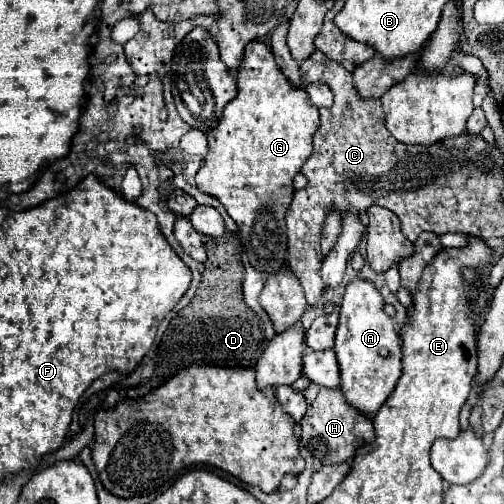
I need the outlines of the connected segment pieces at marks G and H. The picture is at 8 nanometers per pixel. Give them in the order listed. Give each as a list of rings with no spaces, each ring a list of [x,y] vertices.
[[[261,40],[251,42],[245,48],[245,58],[237,74],[237,96],[225,106],[219,126],[207,134],[209,154],[205,158],[205,164],[197,172],[195,184],[201,192],[215,196],[223,204],[223,208],[239,226],[251,266],[263,272],[265,276],[273,276],[281,266],[285,266],[287,260],[285,212],[291,206],[295,192],[293,178],[313,150],[311,140],[313,134],[317,132],[317,126],[319,126],[319,108],[309,102],[305,90],[303,88],[293,90],[293,86],[289,86],[289,82],[281,78],[281,72],[273,62],[273,52],[265,42]]]
[[[309,386],[307,394],[307,414],[301,422],[301,444],[311,456],[321,458],[321,464],[341,464],[355,456],[357,448],[363,444],[371,444],[375,440],[373,424],[367,416],[353,410],[343,394],[341,388],[337,390],[321,390],[321,386]]]

